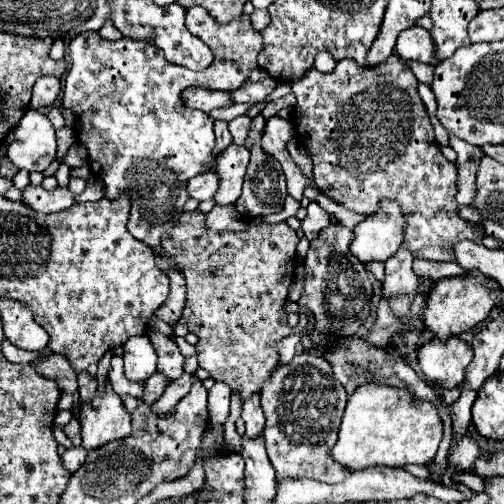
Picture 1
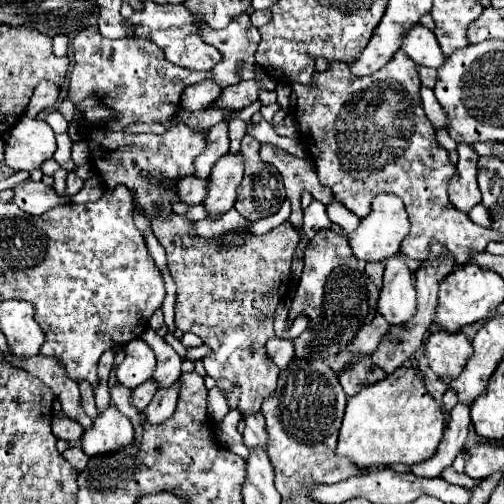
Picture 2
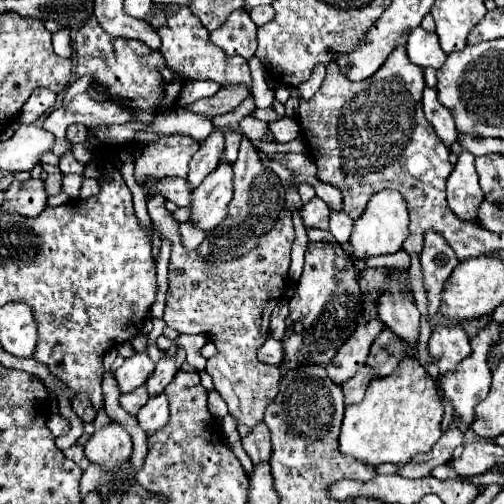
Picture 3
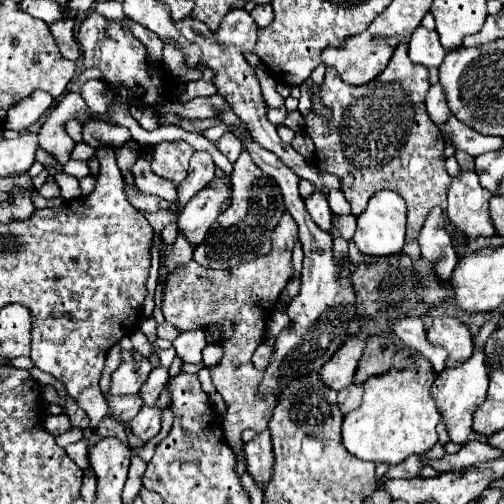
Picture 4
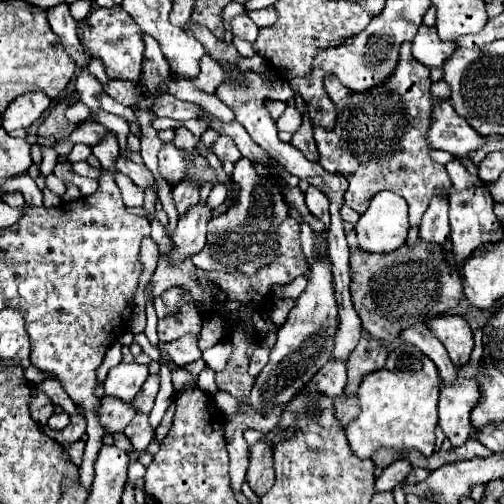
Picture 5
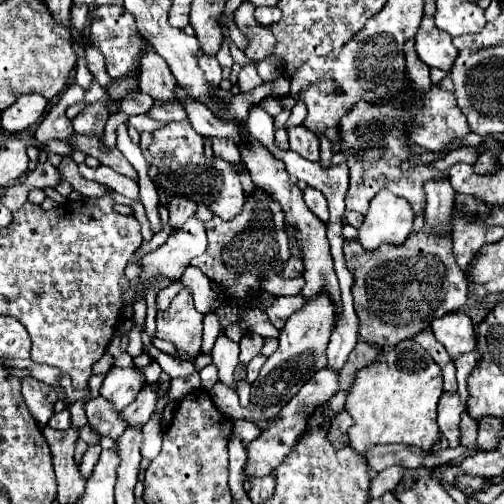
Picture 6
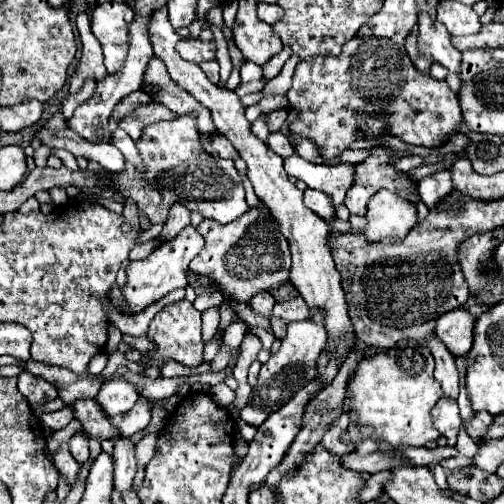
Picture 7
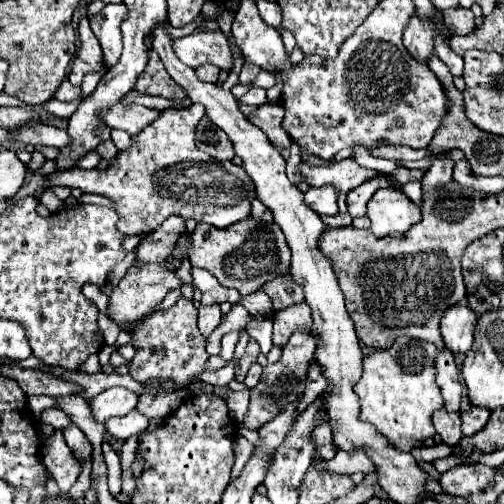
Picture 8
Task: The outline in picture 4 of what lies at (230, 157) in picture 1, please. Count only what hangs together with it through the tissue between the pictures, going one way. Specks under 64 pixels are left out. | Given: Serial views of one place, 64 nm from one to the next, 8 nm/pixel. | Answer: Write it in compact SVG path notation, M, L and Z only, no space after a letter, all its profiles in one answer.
M214 178L208 188L200 190L178 216L178 232L196 248L202 244L208 228L220 214L220 206L226 200L230 188L224 180Z

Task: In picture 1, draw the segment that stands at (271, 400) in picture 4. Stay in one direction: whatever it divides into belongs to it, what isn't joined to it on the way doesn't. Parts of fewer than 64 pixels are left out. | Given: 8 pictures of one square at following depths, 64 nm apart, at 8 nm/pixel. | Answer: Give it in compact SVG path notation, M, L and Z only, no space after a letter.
M198 210L188 212L184 220L176 224L172 234L164 236L164 250L170 252L172 262L180 268L186 280L186 306L182 318L186 318L188 332L194 332L200 342L196 344L198 350L198 364L216 380L230 386L242 400L252 394L260 394L268 376L272 376L272 368L278 366L278 354L274 344L284 336L298 334L304 328L290 328L286 322L286 314L282 314L288 286L294 278L294 264L296 264L296 246L298 236L288 224L256 224L258 218L248 220L252 228L248 232L224 232L216 234L206 230L204 226L206 214Z

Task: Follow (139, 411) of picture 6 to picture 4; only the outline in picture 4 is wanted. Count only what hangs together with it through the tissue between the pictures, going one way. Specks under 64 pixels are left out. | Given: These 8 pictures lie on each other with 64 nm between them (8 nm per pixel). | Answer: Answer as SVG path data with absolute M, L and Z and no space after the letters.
M158 366L158 368L154 368L154 370L150 372L148 380L146 380L144 386L140 388L140 398L142 398L144 406L152 406L152 404L158 400L158 396L160 396L160 392L162 392L164 384L168 382L168 378L170 378L170 374L168 374L168 370L162 368L162 366Z

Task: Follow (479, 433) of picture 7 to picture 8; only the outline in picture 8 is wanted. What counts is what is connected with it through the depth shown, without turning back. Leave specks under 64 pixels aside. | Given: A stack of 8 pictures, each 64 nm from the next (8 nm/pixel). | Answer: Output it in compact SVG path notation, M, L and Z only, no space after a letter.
M472 404L468 410L460 412L460 418L462 418L462 434L472 436L484 428L484 424L490 418L490 410L488 408L476 408Z

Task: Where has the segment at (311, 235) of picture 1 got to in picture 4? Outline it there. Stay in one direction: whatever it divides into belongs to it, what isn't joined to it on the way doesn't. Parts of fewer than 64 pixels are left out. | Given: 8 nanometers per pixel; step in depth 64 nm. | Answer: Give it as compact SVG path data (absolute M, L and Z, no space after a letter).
M316 190L316 192L312 192L308 198L304 198L304 204L306 204L306 208L308 208L312 220L314 220L322 230L328 232L328 230L332 228L332 224L330 224L330 220L332 220L332 210L330 210L330 206L328 206L326 196L324 196L320 190Z

